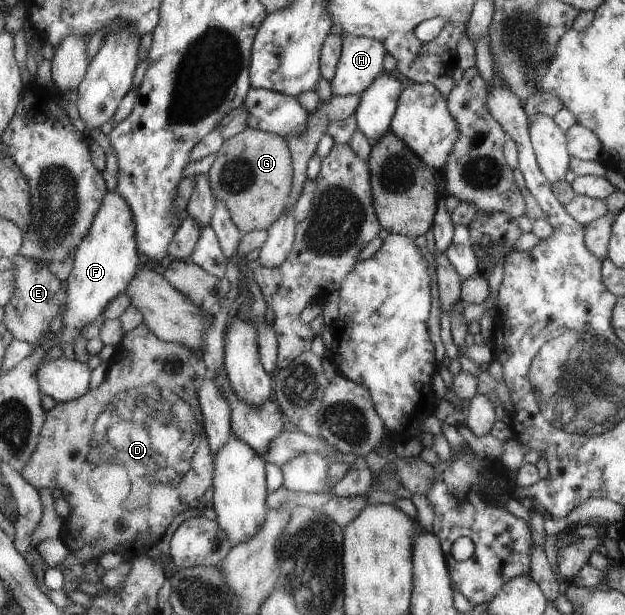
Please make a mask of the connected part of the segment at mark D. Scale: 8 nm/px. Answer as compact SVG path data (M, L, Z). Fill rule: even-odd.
M140 322L134 329L123 334L106 366L103 381L94 389L86 391L84 395L76 399L46 405L45 420L39 431L39 440L27 463L28 469L25 469L23 474L26 481L36 489L57 486L61 491L61 497L69 504L67 516L63 519L61 530L57 535L68 550L68 555L58 567L63 575L64 586L61 589L66 595L70 590L76 590L76 582L79 579L84 581L86 567L97 561L103 553L117 553L127 560L134 556L144 556L146 551L158 541L158 537L162 537L162 533L166 531L166 527L170 525L176 513L186 511L186 509L202 510L205 507L207 499L202 495L204 491L208 491L213 481L212 469L214 469L215 453L209 448L205 421L200 411L200 403L197 401L197 389L201 387L201 379L206 375L203 351L191 350L177 343L162 341L149 326Z

